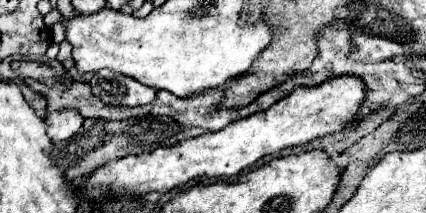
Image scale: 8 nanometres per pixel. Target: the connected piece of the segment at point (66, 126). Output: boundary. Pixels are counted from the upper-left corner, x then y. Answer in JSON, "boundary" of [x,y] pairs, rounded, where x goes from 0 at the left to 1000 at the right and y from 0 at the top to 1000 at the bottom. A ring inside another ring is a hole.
{"boundary":[[[141,516],[141,526],[117,526],[103,573],[113,601],[113,638],[127,667],[141,667],[174,638],[188,610],[197,554],[178,516]]]}

